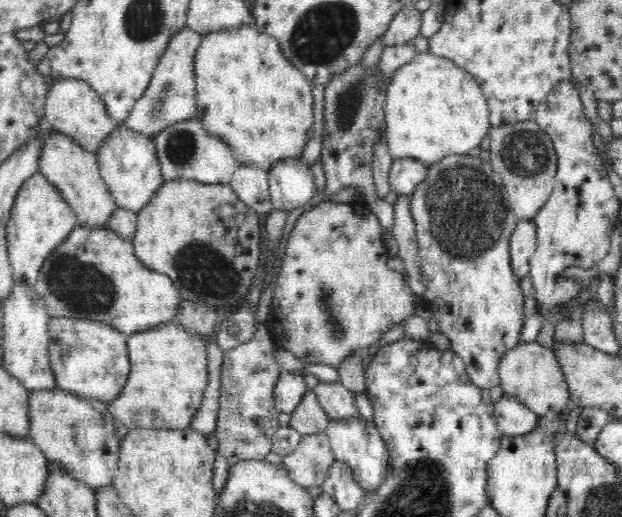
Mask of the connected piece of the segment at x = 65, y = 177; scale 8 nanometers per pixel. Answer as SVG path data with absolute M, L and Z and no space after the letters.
M52 132L43 138L38 172L59 189L75 211L79 227L103 229L108 218L119 208L100 175L96 153L85 150L70 136Z

